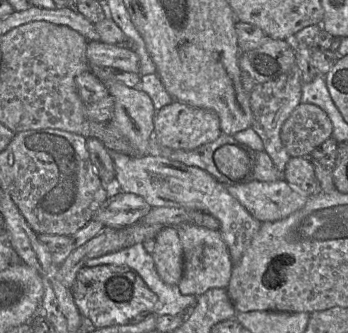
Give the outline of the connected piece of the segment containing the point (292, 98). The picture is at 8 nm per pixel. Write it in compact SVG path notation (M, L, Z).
M295 64L288 73L275 81L257 84L250 93L250 107L253 114L251 128L259 135L265 152L269 154L274 165L281 173L284 172L291 156L281 142L280 132L291 113L301 104L302 85L301 72Z

